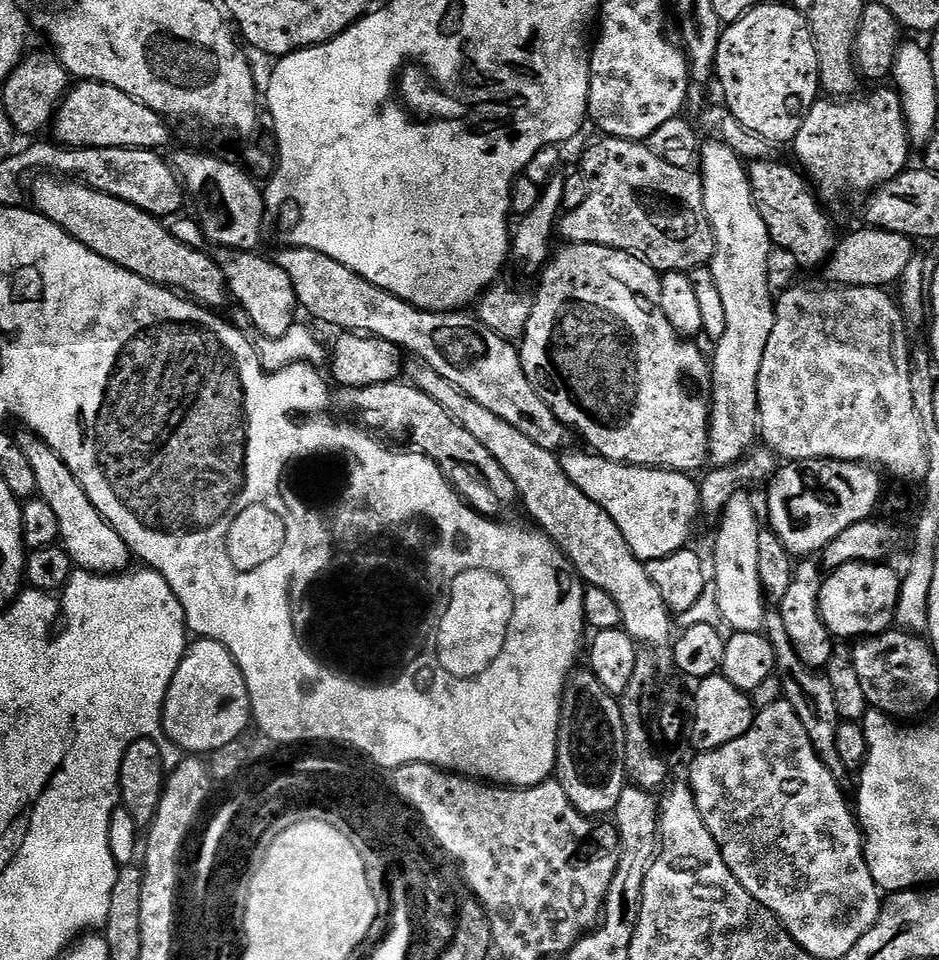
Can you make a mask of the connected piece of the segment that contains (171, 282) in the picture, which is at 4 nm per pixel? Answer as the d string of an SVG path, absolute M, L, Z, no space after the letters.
M40 174L37 175L35 179L31 181L31 183L32 182L32 192L30 188L31 207L35 209L35 211L41 212L46 218L50 218L58 226L62 226L62 230L66 230L66 234L70 234L78 242L82 242L82 246L86 246L90 250L94 250L94 254L98 254L102 258L106 258L110 262L114 262L118 266L122 266L126 270L130 270L130 274L138 274L138 278L148 280L152 284L161 284L164 288L170 288L173 292L181 293L195 300L197 304L204 305L205 308L220 310L223 309L222 306L224 303L229 303L230 293L228 291L228 283L226 282L226 278L222 274L222 270L216 264L215 259L213 259L211 255L207 256L207 254L204 253L204 250L201 250L200 248L191 248L190 246L186 246L182 242L178 242L178 238L174 238L171 227L169 227L169 225L165 223L163 219L151 216L146 210L142 210L138 206L134 206L130 202L126 202L122 198L114 198L113 196L111 196L110 194L106 194L105 192L99 192L98 190L94 190L93 188L87 188L85 184L73 182L71 179L68 178L57 178L55 175L52 174Z

